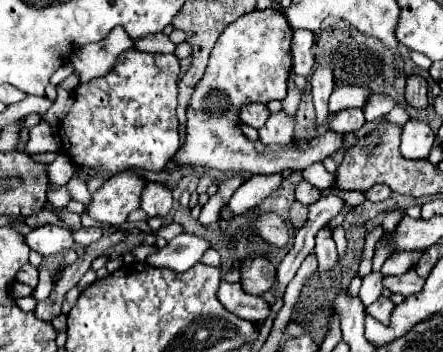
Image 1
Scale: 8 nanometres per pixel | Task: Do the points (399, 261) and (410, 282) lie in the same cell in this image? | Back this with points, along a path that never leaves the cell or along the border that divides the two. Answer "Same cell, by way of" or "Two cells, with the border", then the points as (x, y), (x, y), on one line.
Two cells, with the border (383, 276), (399, 276), (400, 274), (405, 274), (406, 272), (408, 272), (410, 268), (415, 267)

